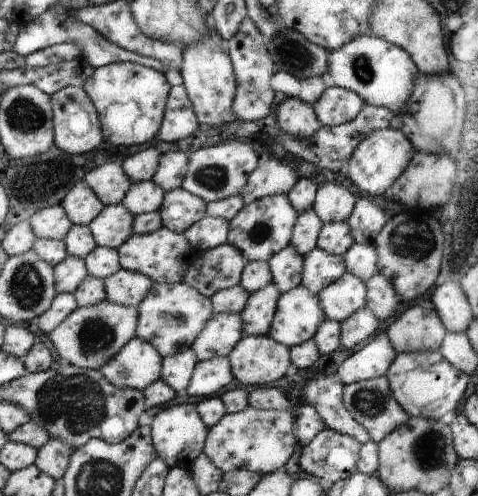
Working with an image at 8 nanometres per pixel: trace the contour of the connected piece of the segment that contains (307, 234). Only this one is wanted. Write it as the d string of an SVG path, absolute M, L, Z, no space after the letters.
M313 210L299 212L298 222L295 224L291 246L306 256L319 246L320 231L323 230L323 221Z

